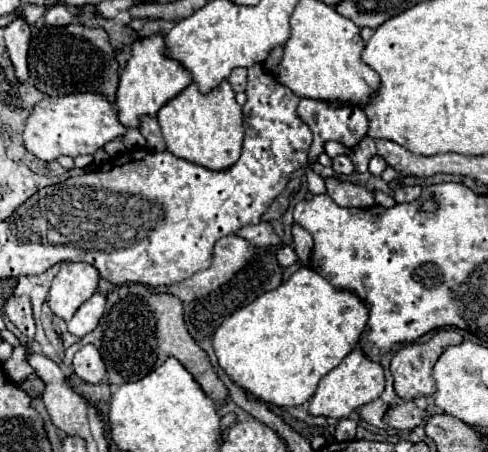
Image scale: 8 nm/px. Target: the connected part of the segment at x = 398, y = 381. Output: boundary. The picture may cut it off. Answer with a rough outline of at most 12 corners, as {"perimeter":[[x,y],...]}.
{"perimeter":[[438,330],[404,346],[390,364],[402,400],[436,392],[438,356],[464,338]]}

